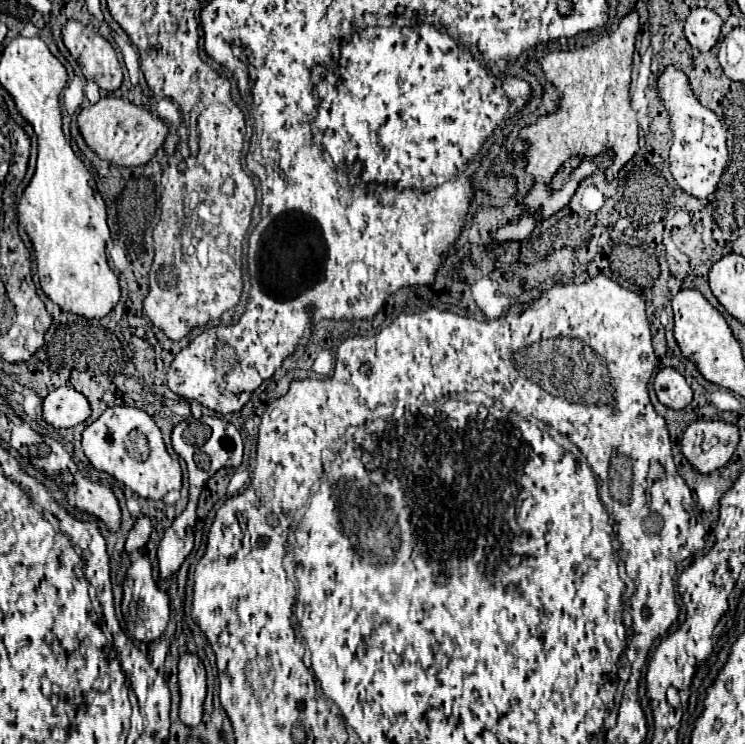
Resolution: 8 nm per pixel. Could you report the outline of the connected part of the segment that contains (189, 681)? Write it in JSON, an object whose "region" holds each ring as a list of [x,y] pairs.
{"region":[[[194,654],[180,656],[178,686],[180,686],[180,720],[186,726],[198,726],[202,722],[202,704],[206,696],[206,672],[198,656]]]}

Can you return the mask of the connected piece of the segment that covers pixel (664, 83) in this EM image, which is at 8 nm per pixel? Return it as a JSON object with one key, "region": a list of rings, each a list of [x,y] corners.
{"region":[[[676,66],[662,68],[662,72],[656,78],[656,86],[662,104],[670,114],[670,128],[674,132],[670,148],[670,172],[684,192],[704,200],[716,190],[718,180],[728,164],[724,128],[716,118],[716,114],[696,100],[688,76]]]}

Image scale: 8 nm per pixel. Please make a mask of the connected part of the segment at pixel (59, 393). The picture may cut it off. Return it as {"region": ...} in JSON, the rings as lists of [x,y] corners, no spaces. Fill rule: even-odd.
{"region":[[[56,388],[44,398],[42,418],[54,428],[74,428],[90,416],[90,404],[74,388]]]}

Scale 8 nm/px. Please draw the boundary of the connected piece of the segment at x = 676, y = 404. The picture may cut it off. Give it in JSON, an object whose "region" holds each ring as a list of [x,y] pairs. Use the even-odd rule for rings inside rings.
{"region":[[[662,368],[656,374],[654,392],[658,400],[672,410],[682,410],[692,402],[692,388],[686,384],[684,376],[674,368]]]}

